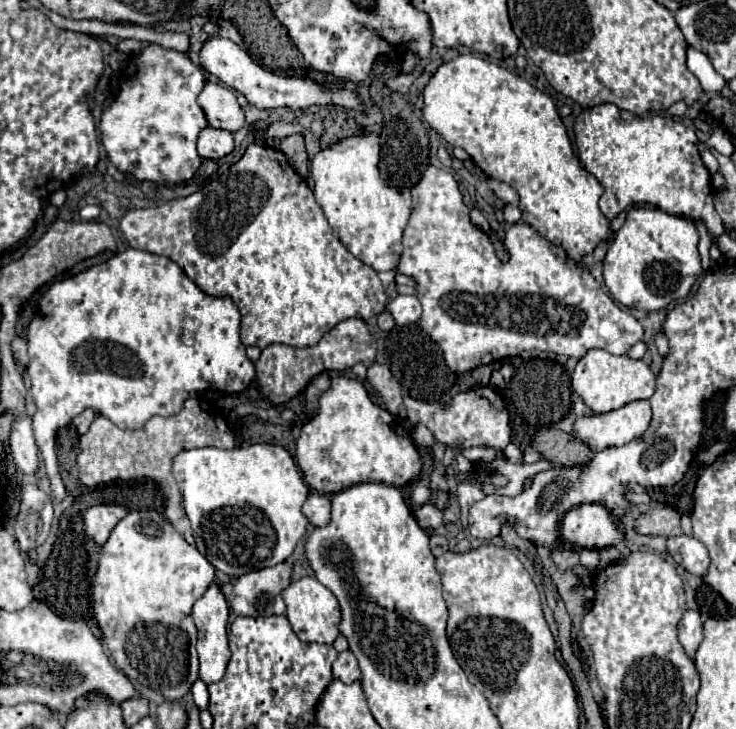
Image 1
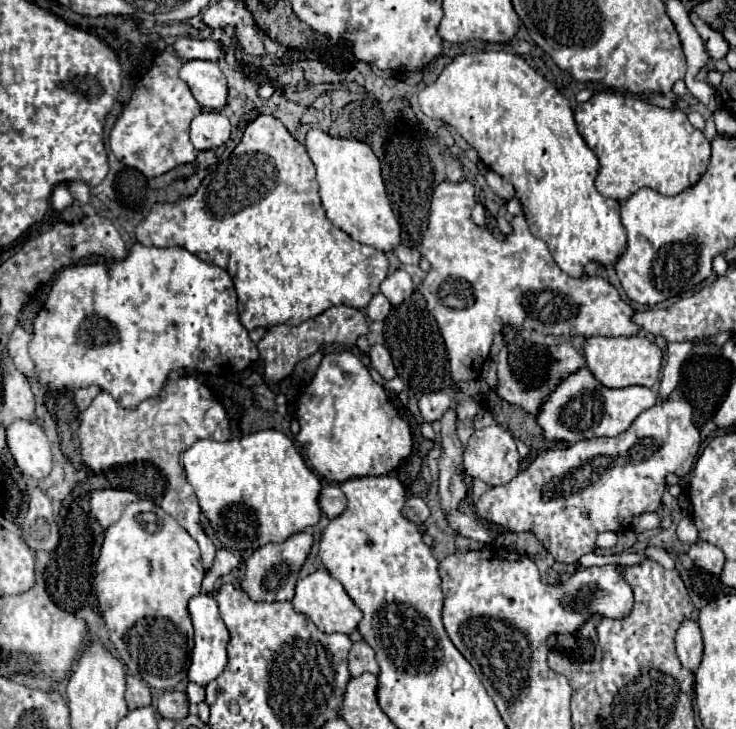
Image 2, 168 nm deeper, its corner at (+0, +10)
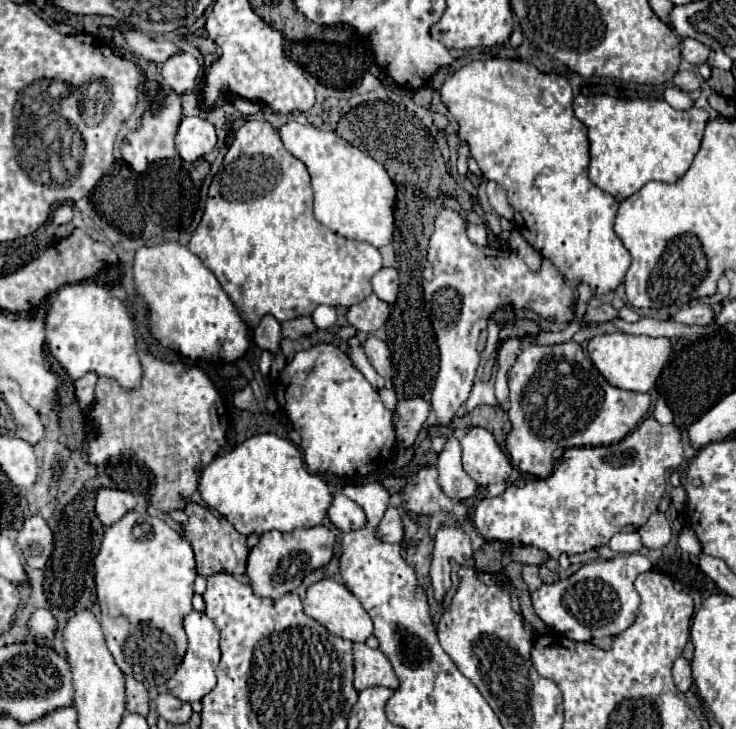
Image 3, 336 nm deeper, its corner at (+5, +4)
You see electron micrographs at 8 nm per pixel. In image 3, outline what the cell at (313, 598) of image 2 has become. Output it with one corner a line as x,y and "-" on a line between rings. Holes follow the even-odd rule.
323,578
323,580
315,582
313,586
309,586
303,596
303,608
309,618
321,622
321,626
325,626
331,634
341,636
345,640
365,642
367,636
373,634
373,622
371,622
369,614
363,610
361,602
341,582

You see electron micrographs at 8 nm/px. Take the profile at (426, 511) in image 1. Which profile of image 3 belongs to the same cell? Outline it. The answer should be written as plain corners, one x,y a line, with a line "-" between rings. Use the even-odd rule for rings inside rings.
389,508
385,512
385,518
379,524
379,536
385,542
401,542
403,534
405,534
405,530
403,530
399,508

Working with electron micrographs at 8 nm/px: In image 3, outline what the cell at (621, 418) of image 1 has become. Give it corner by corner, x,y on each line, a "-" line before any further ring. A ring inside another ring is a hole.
525,338
523,344
523,352
509,370
511,408
507,412
513,424
507,452
521,472
547,478
553,470
555,448
609,446
625,438
645,418
651,396
611,386
577,342
535,346

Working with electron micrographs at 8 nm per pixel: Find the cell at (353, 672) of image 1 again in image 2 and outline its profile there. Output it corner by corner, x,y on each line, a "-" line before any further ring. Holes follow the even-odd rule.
364,640
354,642
354,646
350,650
350,658
348,658
348,668
354,678
364,672
372,672
372,674
380,672
380,666
376,662
376,652

